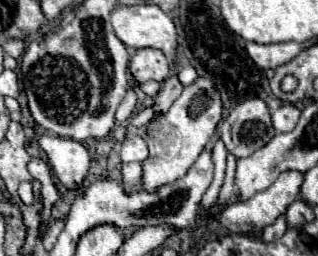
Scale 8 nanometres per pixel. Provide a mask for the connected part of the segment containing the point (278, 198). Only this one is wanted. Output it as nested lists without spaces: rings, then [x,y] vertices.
[[[284,171],[266,191],[256,193],[256,195],[250,197],[248,201],[230,203],[230,205],[222,211],[220,223],[222,223],[230,233],[258,235],[266,225],[272,225],[272,221],[276,221],[276,217],[280,217],[282,213],[286,213],[288,205],[294,203],[294,201],[300,197],[300,185],[302,185],[302,173]]]

